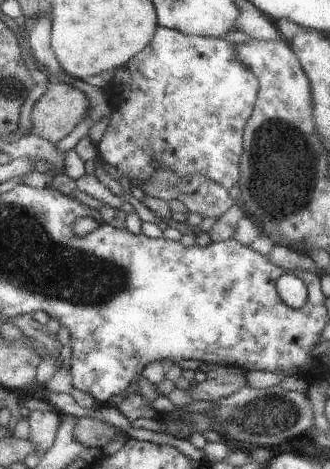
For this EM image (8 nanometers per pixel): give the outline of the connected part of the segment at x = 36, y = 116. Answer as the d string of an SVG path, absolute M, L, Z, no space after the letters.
M50 83L30 107L30 127L22 135L36 135L56 144L76 127L89 108L86 95L66 83Z

